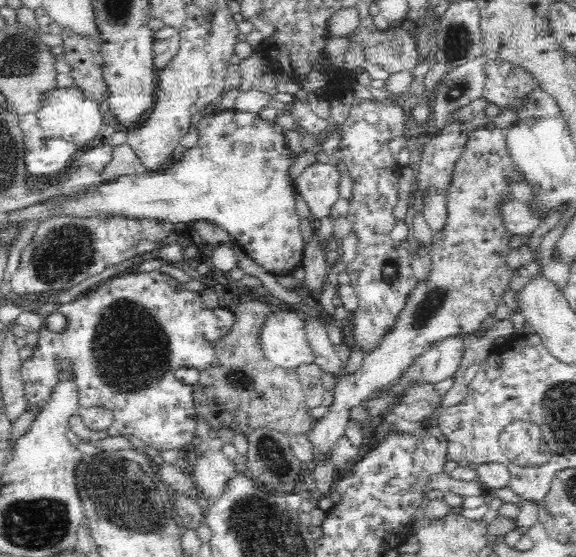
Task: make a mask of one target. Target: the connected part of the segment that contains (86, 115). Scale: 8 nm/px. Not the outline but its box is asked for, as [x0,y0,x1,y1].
[36,87,103,147]

